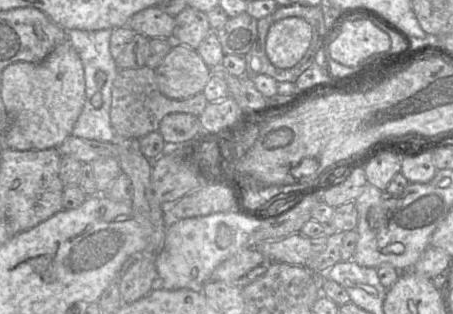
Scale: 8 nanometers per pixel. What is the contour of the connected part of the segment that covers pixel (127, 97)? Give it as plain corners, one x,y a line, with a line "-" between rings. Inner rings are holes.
154,69
119,70
112,88
110,121
120,141
137,141
151,132
158,131
162,119
173,113
192,114
199,117
209,102
203,93
186,100
173,100
164,96
157,85

